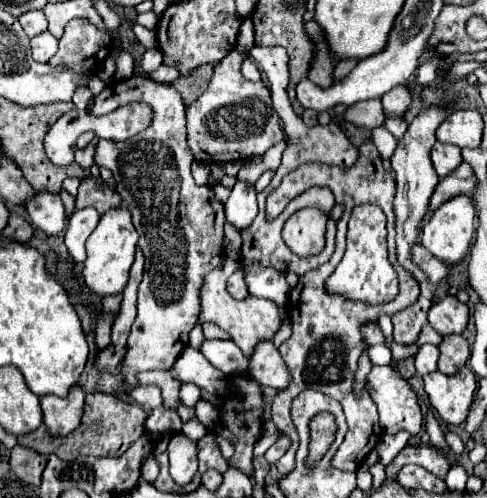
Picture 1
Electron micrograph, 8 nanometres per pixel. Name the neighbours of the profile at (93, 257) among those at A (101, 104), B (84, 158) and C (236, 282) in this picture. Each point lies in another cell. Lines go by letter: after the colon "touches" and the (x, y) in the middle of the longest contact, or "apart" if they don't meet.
A: touches (132, 223)
B: apart
C: apart

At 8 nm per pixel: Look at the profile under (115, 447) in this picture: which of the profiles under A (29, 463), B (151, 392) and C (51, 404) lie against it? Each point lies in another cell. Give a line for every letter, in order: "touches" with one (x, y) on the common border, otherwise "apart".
A: touches (32, 449)
B: touches (140, 405)
C: touches (69, 432)

